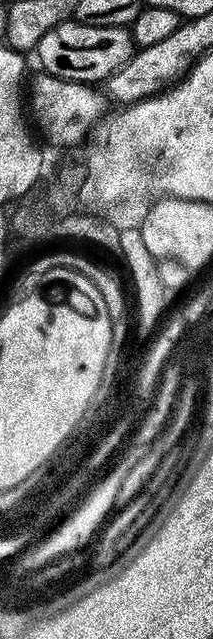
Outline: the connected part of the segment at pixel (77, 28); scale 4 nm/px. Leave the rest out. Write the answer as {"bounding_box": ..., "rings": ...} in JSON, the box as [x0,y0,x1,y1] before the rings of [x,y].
{"bounding_box":[34,19,136,85],"rings":[[[74,19],[52,28],[34,49],[42,64],[41,69],[66,82],[97,85],[110,78],[136,53],[133,33],[122,26],[85,25]]]}

